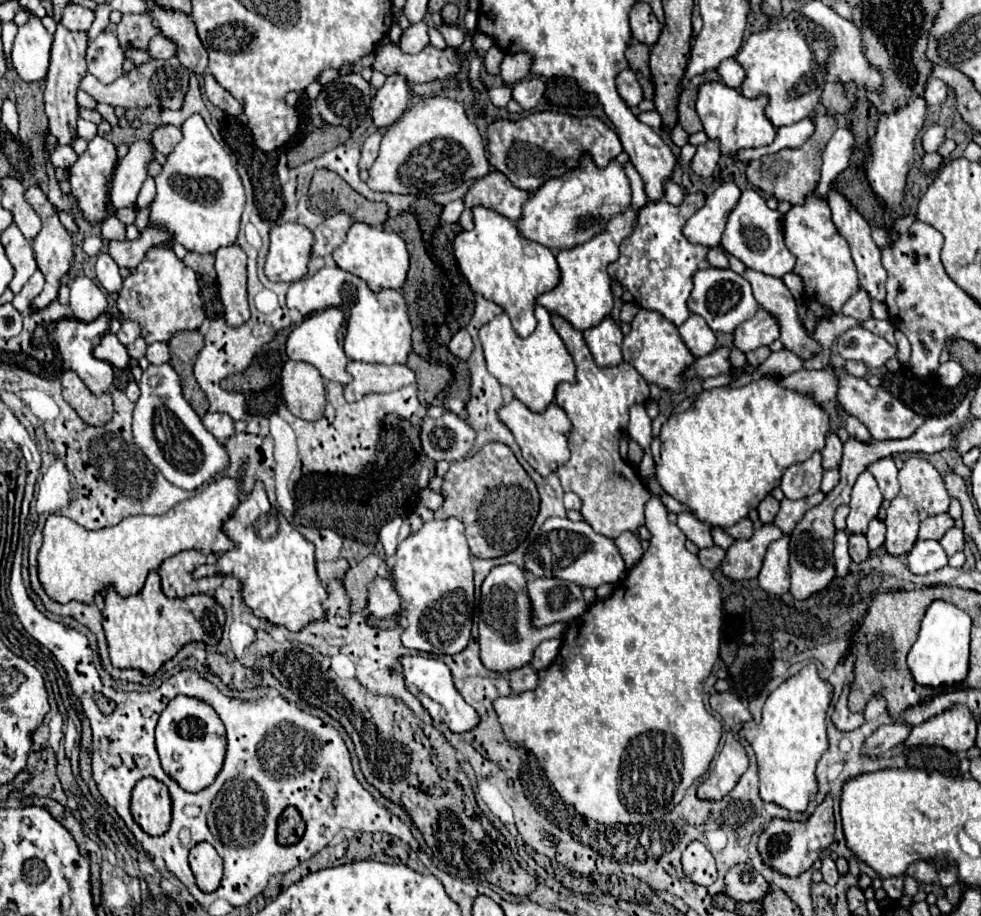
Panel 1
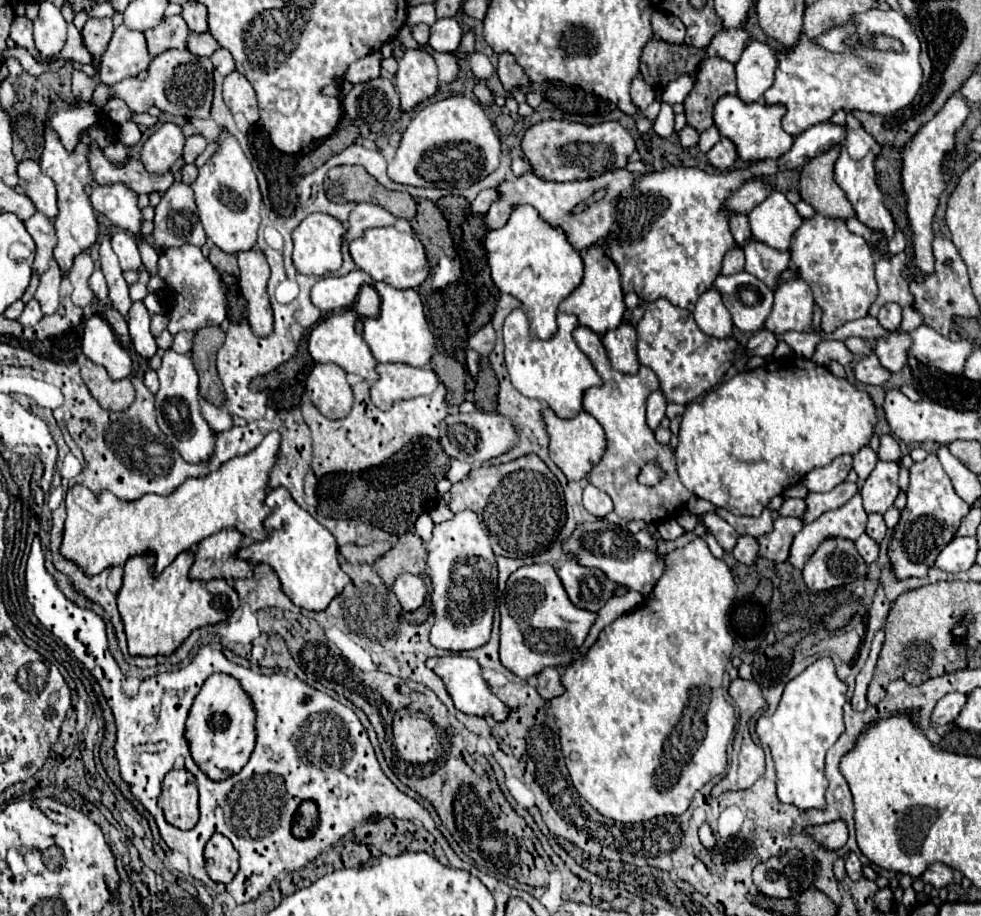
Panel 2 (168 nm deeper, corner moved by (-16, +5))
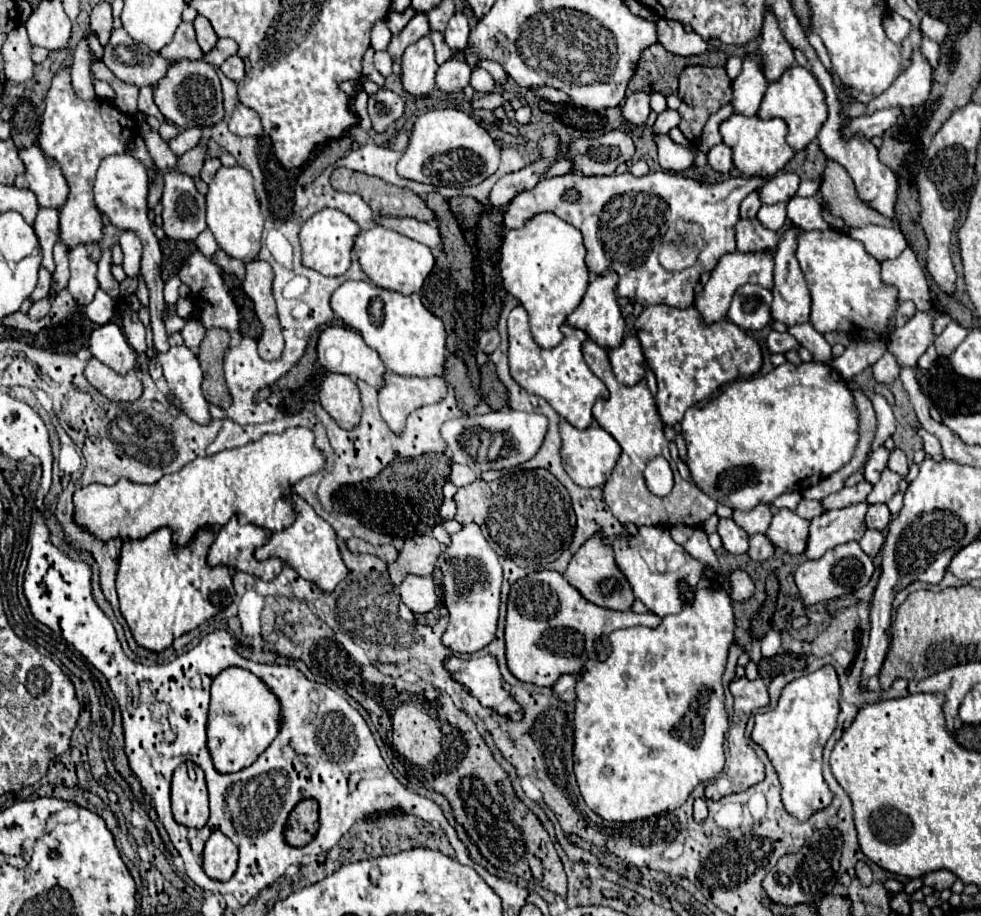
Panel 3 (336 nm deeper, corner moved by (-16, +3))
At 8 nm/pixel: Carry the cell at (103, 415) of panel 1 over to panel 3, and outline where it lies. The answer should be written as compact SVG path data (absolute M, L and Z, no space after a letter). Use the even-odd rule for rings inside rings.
M90 358L84 376L98 392L114 402L134 402L142 396L142 382L134 372L118 374L96 358Z

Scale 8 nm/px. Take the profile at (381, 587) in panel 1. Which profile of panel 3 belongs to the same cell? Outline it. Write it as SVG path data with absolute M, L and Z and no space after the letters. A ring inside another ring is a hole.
M406 576L398 588L402 602L416 614L426 614L438 604L434 580L422 576Z

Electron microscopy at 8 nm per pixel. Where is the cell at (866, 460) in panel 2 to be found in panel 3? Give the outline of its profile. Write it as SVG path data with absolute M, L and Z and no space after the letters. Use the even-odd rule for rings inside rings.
M880 446L880 448L876 448L876 450L872 452L872 456L870 456L868 464L866 464L866 470L864 470L864 476L866 476L868 482L872 482L872 484L878 482L882 470L884 470L886 464L888 464L888 456L890 456L890 452L888 452L884 446Z

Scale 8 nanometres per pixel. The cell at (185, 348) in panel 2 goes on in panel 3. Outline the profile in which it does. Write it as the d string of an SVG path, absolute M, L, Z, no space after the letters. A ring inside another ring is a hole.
M198 318L188 320L188 322L186 322L186 326L184 326L184 330L182 330L184 346L192 348L192 352L198 352L198 346L200 346L200 342L202 342L204 334L206 334L206 328L202 326L202 322L200 322Z

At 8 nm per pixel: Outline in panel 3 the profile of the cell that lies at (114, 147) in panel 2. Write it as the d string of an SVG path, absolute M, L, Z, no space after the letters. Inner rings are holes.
M128 152L126 154L114 154L114 156L104 158L98 172L96 172L94 200L96 200L96 206L102 210L102 214L106 214L114 226L134 230L140 236L142 244L144 244L140 274L144 276L146 286L150 290L150 316L152 316L154 348L158 352L166 352L170 348L170 344L168 344L168 334L166 334L164 322L162 322L162 304L164 304L164 296L162 296L164 282L160 278L162 252L160 252L160 242L154 236L150 220L148 220L148 186L150 186L150 178L148 178L146 166L138 158L134 158Z

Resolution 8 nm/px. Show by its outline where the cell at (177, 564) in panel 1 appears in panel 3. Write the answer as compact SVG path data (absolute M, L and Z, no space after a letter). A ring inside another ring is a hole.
M232 516L230 522L224 524L224 526L216 532L216 540L212 542L210 554L208 554L208 564L210 564L210 566L226 564L226 566L230 566L230 568L248 572L248 574L252 574L252 576L258 576L258 578L270 582L270 580L274 580L274 578L280 574L284 562L282 562L280 558L268 558L266 562L258 562L258 560L254 558L254 550L260 548L260 546L264 546L264 544L268 542L268 538L270 538L270 534L268 534L266 528L256 526L256 524L240 524L240 522L238 522L238 516Z

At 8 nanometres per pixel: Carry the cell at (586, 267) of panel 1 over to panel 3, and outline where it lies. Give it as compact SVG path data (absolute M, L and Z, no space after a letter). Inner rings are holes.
M608 270L604 276L598 276L590 282L580 306L568 316L570 326L584 330L590 340L594 340L596 344L600 344L606 350L620 346L622 338L624 338L624 318L620 314L614 290L616 290L616 274L612 270Z

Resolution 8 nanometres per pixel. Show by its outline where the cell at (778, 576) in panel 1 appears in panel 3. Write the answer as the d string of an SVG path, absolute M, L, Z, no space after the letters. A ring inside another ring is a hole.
M866 504L848 506L842 510L828 510L822 516L814 518L810 522L810 538L806 556L810 560L818 560L824 556L826 550L850 542L860 540L866 532L864 516L866 516Z

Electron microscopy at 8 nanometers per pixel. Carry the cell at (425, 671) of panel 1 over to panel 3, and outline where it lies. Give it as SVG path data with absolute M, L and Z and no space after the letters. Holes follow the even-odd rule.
M450 656L446 660L446 668L480 700L482 706L494 708L498 714L512 720L520 720L524 716L522 706L510 696L508 690L504 690L504 680L494 656L474 656L470 660Z

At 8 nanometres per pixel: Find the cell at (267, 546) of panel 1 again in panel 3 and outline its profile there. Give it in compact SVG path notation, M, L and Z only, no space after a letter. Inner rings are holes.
M292 496L292 500L294 500L296 514L298 514L296 522L282 532L274 532L268 544L256 550L256 560L268 560L272 556L278 556L286 564L290 564L302 578L314 580L324 592L332 592L338 586L338 582L344 580L348 574L348 568L336 544L336 532L324 518L320 518L314 512L314 508L306 500L302 500L300 496Z

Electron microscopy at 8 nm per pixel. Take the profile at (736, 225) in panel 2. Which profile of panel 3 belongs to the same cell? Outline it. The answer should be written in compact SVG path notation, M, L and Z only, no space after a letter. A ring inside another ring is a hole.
M752 192L752 194L748 194L748 196L742 200L742 204L740 204L740 216L752 220L752 218L756 218L756 212L758 212L760 206L762 206L762 202L760 202L758 192Z

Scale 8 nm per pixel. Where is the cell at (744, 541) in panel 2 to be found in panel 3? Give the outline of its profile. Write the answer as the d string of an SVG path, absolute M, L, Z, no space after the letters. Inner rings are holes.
M754 534L750 536L750 548L748 554L752 560L768 560L774 554L774 544L766 534Z

